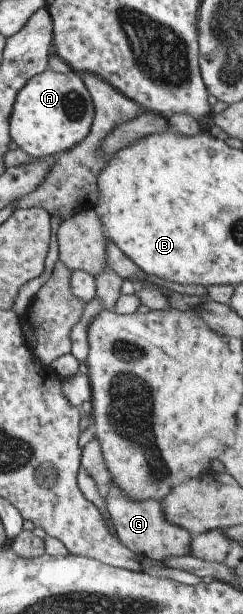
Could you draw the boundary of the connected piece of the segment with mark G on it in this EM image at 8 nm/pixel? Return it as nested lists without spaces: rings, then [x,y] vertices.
[[[112,485],[107,495],[106,510],[114,533],[130,552],[156,562],[167,558],[189,556],[192,541],[190,533],[166,520],[160,502],[153,500],[132,502],[118,487]]]

